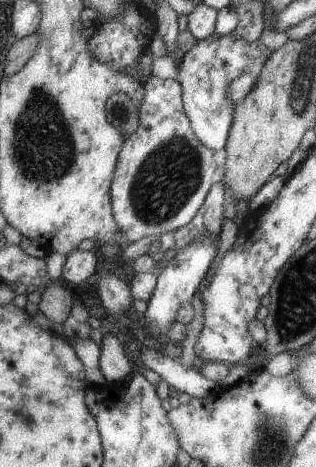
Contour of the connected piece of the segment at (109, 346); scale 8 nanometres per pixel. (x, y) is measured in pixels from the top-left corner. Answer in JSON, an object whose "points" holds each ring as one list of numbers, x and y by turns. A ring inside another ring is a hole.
{"points":[[105,333,100,338,98,365,105,383,126,382,135,364,125,352,125,347,114,335]]}

